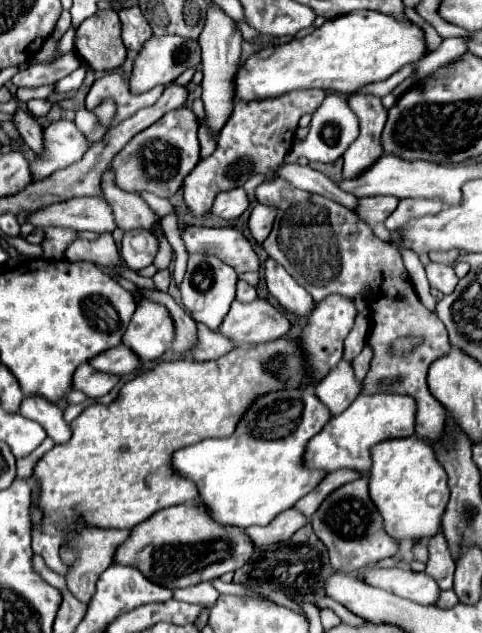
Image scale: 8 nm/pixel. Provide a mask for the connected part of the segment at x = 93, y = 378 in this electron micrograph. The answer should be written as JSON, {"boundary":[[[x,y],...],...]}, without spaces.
{"boundary":[[[81,364],[71,378],[71,388],[83,392],[89,398],[101,398],[105,396],[115,384],[119,382],[119,376],[95,372],[89,364]]]}

